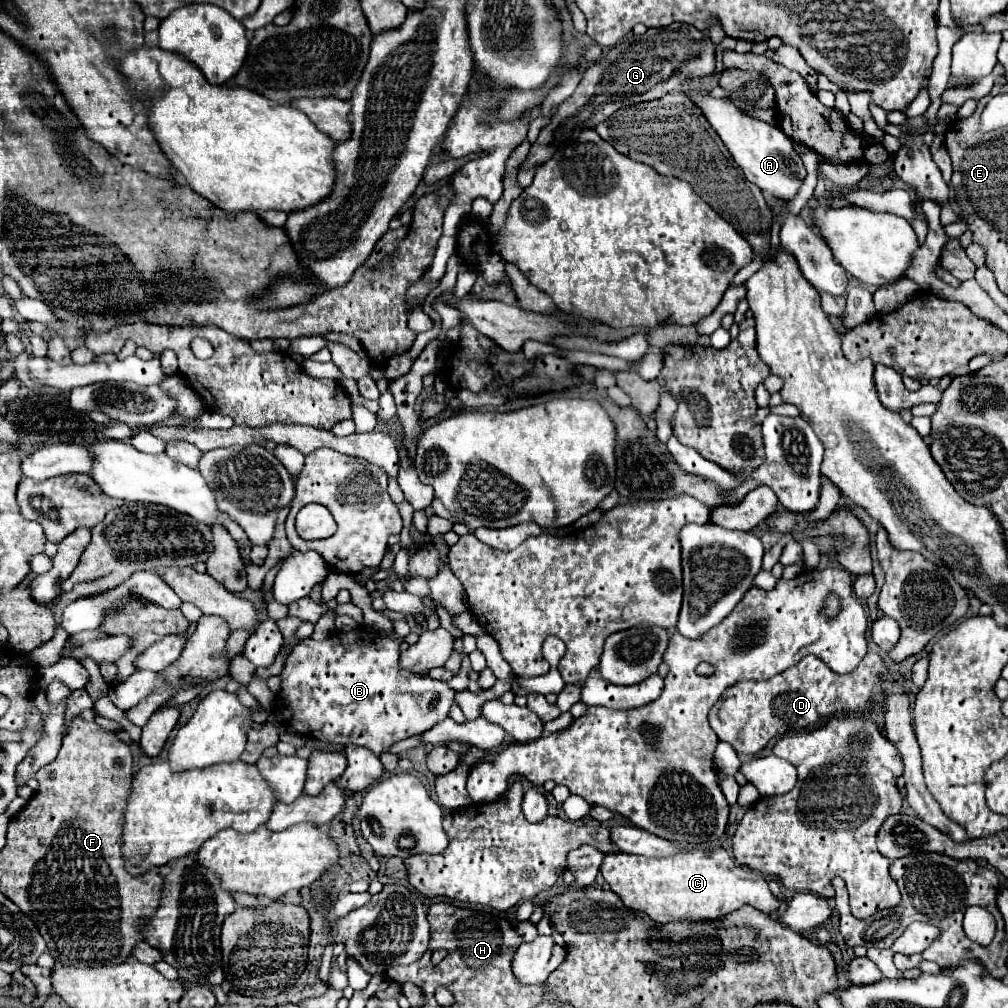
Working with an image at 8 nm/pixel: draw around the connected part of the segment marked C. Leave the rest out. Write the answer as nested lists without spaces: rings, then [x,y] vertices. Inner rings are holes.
[[[692,847],[682,853],[656,859],[628,853],[608,853],[602,863],[602,877],[606,879],[610,889],[620,895],[626,907],[646,913],[656,923],[668,923],[678,919],[704,919],[704,921],[716,919],[728,915],[730,911],[742,907],[744,903],[764,913],[774,913],[778,909],[778,899],[770,893],[764,875],[738,865],[736,859],[730,857],[724,847]]]

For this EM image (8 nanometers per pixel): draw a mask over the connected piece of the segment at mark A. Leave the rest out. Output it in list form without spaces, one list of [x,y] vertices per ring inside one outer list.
[[[694,93],[692,101],[696,101],[696,105],[702,109],[702,113],[710,121],[710,125],[716,129],[716,133],[720,135],[720,139],[724,141],[724,145],[728,147],[728,151],[732,153],[734,161],[740,165],[748,181],[752,181],[764,193],[770,193],[772,197],[778,197],[778,199],[794,199],[798,195],[798,189],[802,185],[802,179],[800,179],[802,159],[794,151],[792,141],[782,133],[780,127],[742,115],[726,99],[714,99],[710,95]]]

